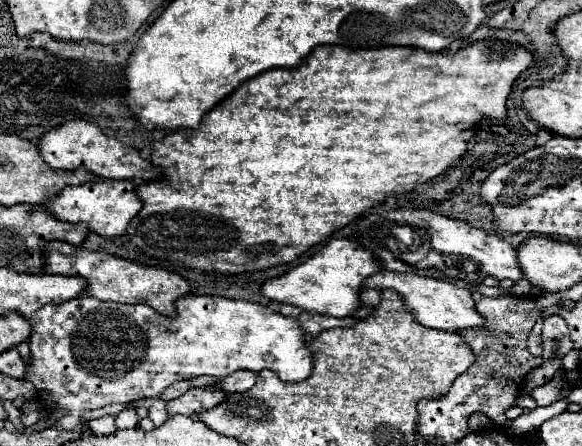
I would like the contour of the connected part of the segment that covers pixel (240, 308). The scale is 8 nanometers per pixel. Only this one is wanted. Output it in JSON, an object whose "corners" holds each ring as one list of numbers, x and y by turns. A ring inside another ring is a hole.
{"corners":[[189,294,177,300,177,316,163,316,145,304,119,304,103,302,91,296,81,296,63,304,47,304,29,318,33,326,31,352,33,366,27,368,27,380,35,384,39,392,47,392,51,402,41,402,45,414,37,422,37,430,43,430,43,422,55,410,65,410,67,416,55,422,63,430,79,430,79,422,85,410,95,410,113,402,135,402,141,398,157,398,167,386,177,380,193,376,215,376,219,380,231,376,237,370,261,372,263,368,273,370,283,382,303,382,313,372,313,360,307,346,305,332,299,320,283,316,269,306,261,306,247,300,229,300,217,296]]}

